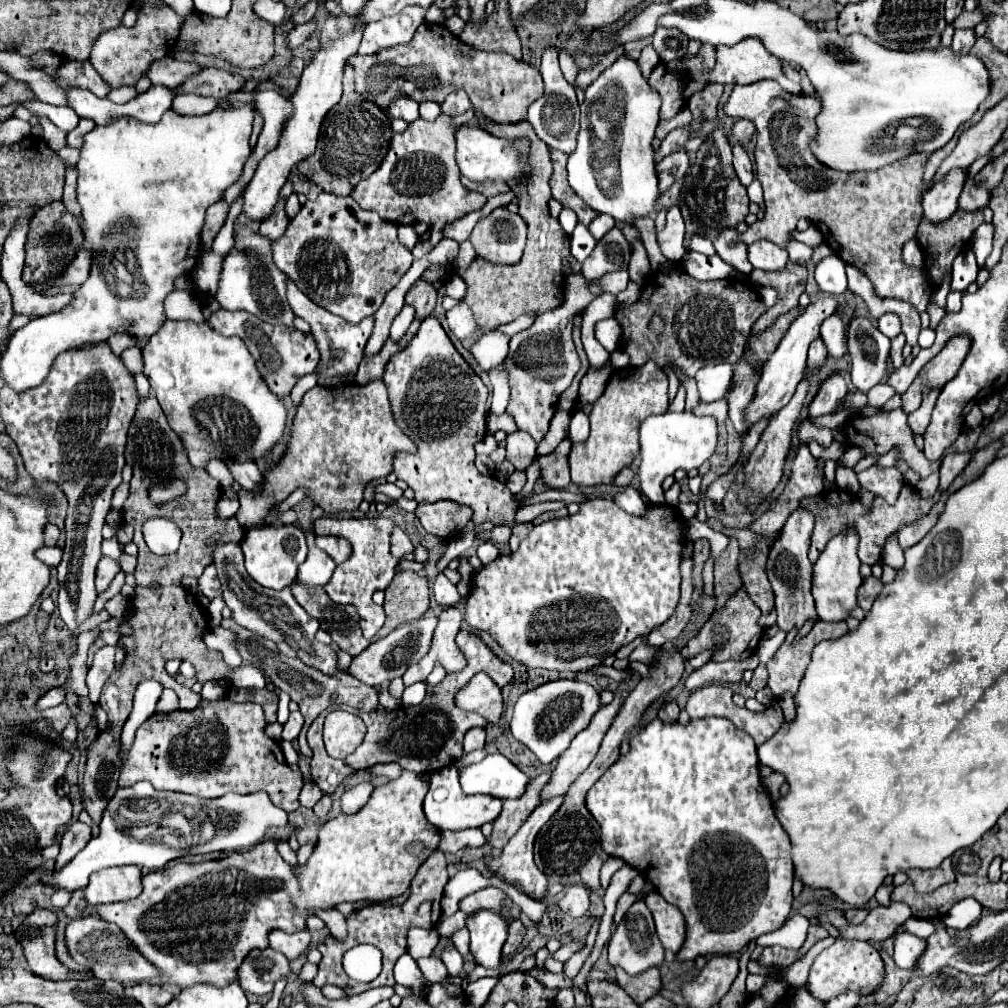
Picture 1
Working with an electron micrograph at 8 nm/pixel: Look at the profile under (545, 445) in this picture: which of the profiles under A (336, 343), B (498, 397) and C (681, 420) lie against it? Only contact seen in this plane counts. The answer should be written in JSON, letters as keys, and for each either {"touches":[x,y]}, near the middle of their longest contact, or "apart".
{"A":"apart","B":"apart","C":"apart"}

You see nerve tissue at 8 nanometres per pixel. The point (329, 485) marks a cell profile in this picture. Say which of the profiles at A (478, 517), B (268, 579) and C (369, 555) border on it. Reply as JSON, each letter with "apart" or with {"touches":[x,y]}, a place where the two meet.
{"A":{"touches":[399,427]},"B":{"touches":[254,528]},"C":{"touches":[337,513]}}

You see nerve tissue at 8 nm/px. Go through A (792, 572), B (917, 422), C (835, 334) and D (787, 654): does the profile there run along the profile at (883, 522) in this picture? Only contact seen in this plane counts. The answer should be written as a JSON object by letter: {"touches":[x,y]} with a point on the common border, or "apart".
{"A":{"touches":[811,532]},"B":"apart","C":"apart","D":"apart"}

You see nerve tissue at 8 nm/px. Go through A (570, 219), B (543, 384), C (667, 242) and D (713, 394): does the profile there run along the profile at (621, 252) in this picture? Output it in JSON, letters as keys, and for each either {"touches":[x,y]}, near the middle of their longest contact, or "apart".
{"A":"apart","B":{"touches":[584,276]},"C":"apart","D":"apart"}

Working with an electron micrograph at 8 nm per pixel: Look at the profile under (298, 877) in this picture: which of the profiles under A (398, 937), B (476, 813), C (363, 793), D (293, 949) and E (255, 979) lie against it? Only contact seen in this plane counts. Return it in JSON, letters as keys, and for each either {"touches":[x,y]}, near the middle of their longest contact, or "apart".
{"A":{"touches":[416,871]},"B":{"touches":[423,810]},"C":{"touches":[362,807]},"D":{"touches":[283,931]},"E":{"touches":[247,955]}}

